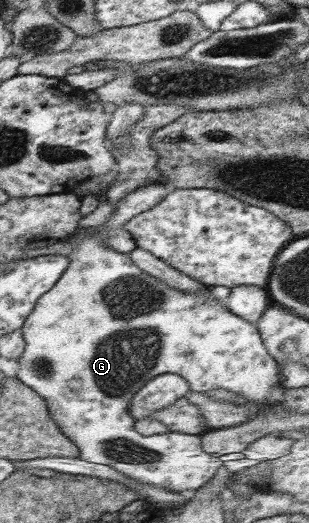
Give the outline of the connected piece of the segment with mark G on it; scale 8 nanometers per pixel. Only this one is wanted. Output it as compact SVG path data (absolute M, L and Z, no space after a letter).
M95 231L83 233L75 232L71 239L66 240L73 245L73 253L67 254L71 256L71 272L67 272L67 276L63 276L63 280L59 280L59 288L55 288L55 292L47 292L47 296L43 296L43 300L39 300L39 308L35 309L35 316L31 316L31 320L26 320L21 328L23 338L25 340L25 349L23 355L19 357L19 370L17 370L17 378L23 384L30 386L35 392L39 393L46 400L49 406L51 416L58 422L62 428L62 432L66 434L80 450L79 458L87 460L93 464L105 464L115 468L117 472L125 474L127 478L133 478L137 482L151 484L157 487L163 487L169 491L176 493L192 494L201 488L205 483L209 482L215 472L219 470L223 462L217 455L207 454L202 448L200 435L183 434L180 432L166 432L163 434L154 434L151 436L143 436L135 431L134 425L136 418L130 413L130 404L133 398L150 382L155 376L165 373L175 373L185 377L190 383L190 388L194 392L207 392L215 389L231 390L239 395L243 395L250 401L257 403L275 403L283 396L283 387L280 385L282 376L279 372L278 361L271 356L270 351L266 348L262 340L261 333L257 330L256 324L240 317L237 313L231 312L227 308L225 301L216 299L210 289L201 297L200 295L187 295L171 289L169 285L165 285L162 281L156 280L150 273L143 272L129 256L129 253L121 253L110 249L105 245L101 237L95 235Z

